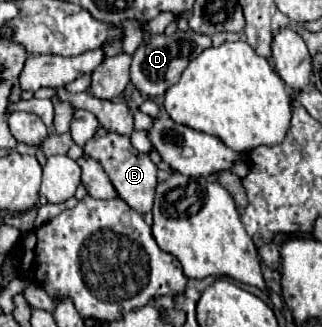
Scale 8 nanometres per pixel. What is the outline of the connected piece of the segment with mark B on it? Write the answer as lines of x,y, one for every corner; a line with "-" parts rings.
107,134
107,136
95,136
91,138
85,146
83,152
91,158
95,158
103,170
107,172
111,184
115,186
117,194
121,200
125,200
133,210
147,214
151,212
153,206
153,196
155,196
155,186
157,186
157,166
151,162
151,158
147,154
139,154
127,136
119,136
119,134

